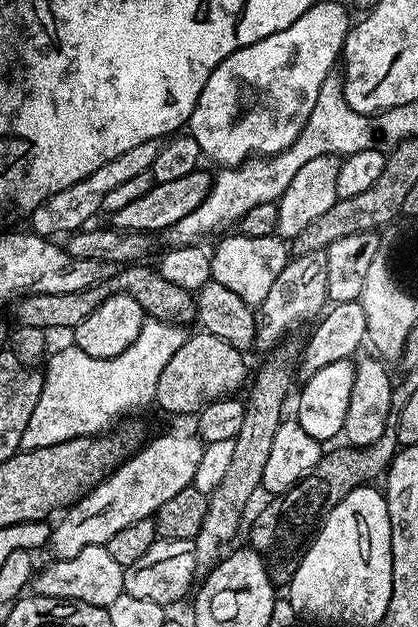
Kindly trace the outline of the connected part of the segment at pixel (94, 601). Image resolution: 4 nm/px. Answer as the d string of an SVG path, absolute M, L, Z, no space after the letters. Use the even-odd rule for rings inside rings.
M107 545L85 546L81 554L73 554L73 558L52 559L52 564L47 564L38 569L37 575L32 579L29 588L36 596L48 596L58 600L76 600L89 602L89 606L107 608L117 602L119 596L124 595L123 573L125 571L113 557L109 555Z

